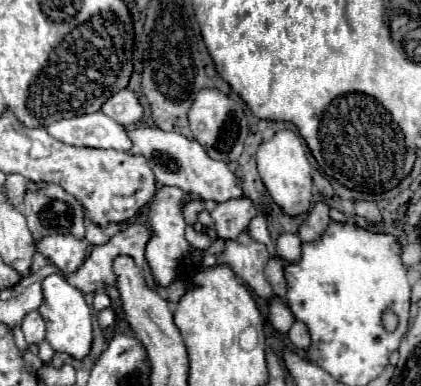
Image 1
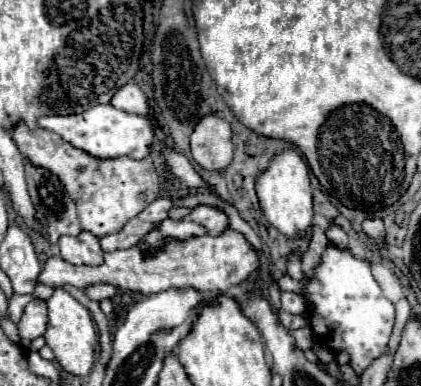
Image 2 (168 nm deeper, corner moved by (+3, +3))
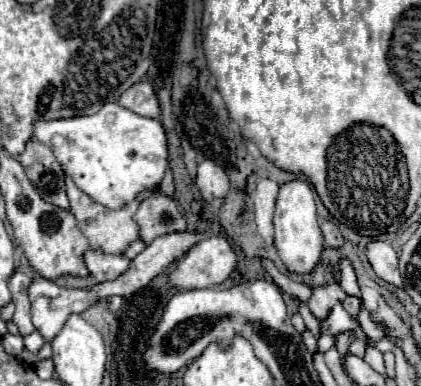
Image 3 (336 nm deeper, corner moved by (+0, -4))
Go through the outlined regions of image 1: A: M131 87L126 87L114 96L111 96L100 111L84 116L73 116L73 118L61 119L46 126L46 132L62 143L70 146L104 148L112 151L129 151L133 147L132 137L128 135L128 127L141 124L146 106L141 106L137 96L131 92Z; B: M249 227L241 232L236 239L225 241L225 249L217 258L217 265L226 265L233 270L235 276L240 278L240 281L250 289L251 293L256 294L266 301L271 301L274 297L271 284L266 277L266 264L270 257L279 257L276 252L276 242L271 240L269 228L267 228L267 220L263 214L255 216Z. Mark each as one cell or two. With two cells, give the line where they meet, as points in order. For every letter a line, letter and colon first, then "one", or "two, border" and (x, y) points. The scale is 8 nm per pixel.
A: two, border (100, 111), (114, 119), (127, 127)
B: two, border (247, 229), (248, 233), (256, 241), (260, 241), (266, 247), (271, 256)

